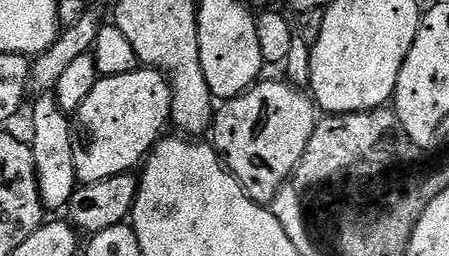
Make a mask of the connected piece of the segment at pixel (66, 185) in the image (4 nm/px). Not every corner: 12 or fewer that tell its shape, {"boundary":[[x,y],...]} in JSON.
{"boundary":[[52,92],[31,113],[29,144],[46,210],[79,185],[70,116]]}

